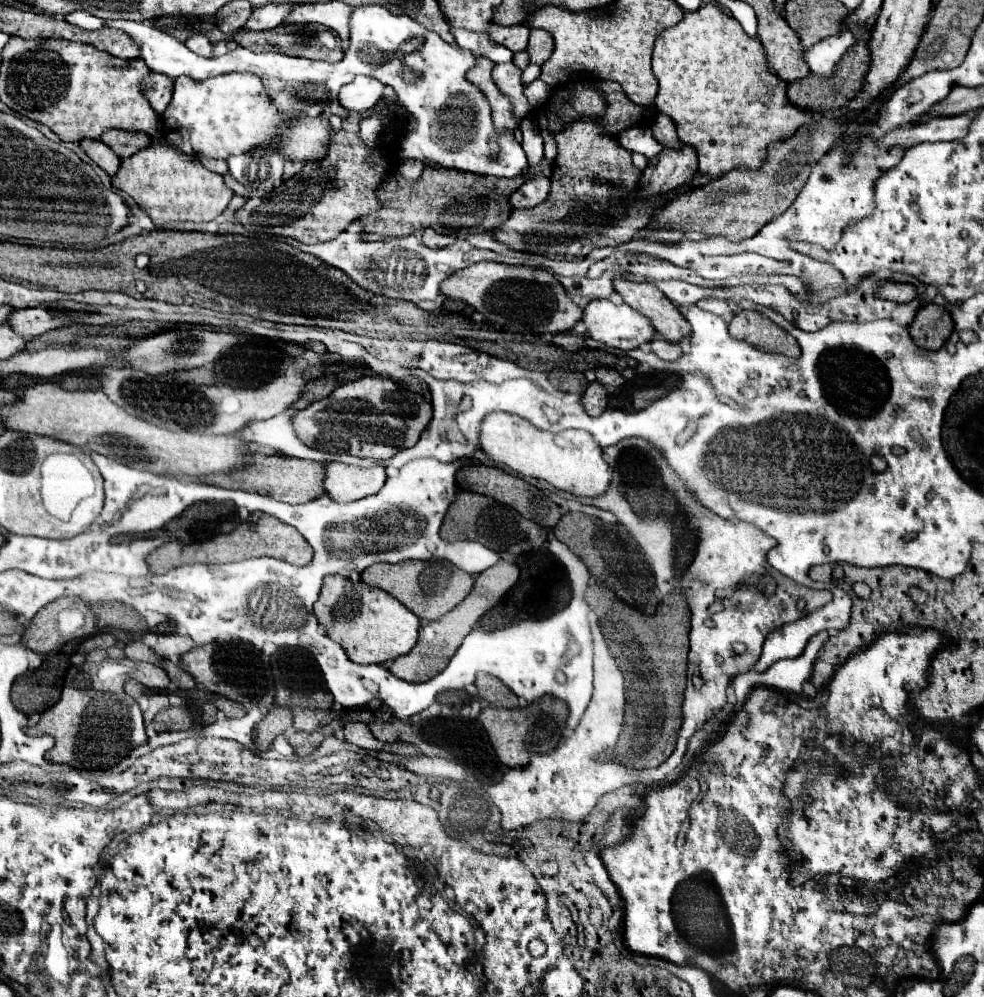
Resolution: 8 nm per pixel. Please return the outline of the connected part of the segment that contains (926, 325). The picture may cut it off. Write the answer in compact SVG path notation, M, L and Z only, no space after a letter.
M923 304L917 310L917 316L911 322L909 332L919 346L927 350L937 350L951 336L953 328L955 328L955 322L949 310L937 304Z

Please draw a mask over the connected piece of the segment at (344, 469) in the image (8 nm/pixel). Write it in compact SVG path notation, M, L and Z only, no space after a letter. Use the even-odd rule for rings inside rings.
M331 462L327 464L325 472L325 492L335 502L353 502L369 494L377 494L387 480L383 466L359 468L341 462Z

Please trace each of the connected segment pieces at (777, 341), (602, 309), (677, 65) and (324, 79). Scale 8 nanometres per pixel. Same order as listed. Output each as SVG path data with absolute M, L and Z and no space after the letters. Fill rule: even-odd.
M743 310L735 314L729 324L729 332L735 338L747 340L765 352L779 352L791 358L797 358L801 354L799 344L791 334L755 310Z
M591 300L589 306L583 312L583 322L587 324L587 336L591 336L593 340L599 340L611 348L619 348L619 350L631 350L631 348L639 348L641 344L647 344L655 338L657 330L653 330L653 324L649 322L647 316L643 316L641 312L633 310L629 304L625 302L611 302L611 300Z
M717 4L701 6L695 12L685 12L683 20L671 28L665 28L653 50L653 74L659 80L659 92L655 106L667 114L675 126L681 142L695 146L699 158L699 172L709 176L723 176L725 172L747 166L759 168L765 150L773 140L791 136L799 126L809 124L813 114L793 110L785 98L785 82L767 72L767 60L763 46L745 34L741 24L725 14Z
M359 6L359 8L355 8L353 18L351 18L351 44L349 44L349 50L347 50L347 54L343 56L341 62L331 64L331 62L321 62L321 60L305 60L305 58L281 56L281 54L275 54L275 52L257 54L257 52L251 52L251 50L247 50L243 46L237 46L235 50L231 50L231 52L227 52L225 56L219 56L219 58L203 58L203 56L191 52L175 36L167 34L165 30L159 30L159 28L151 26L149 20L145 20L145 22L109 20L107 26L127 32L141 46L141 56L145 58L147 66L153 72L165 74L171 80L175 80L179 76L189 76L193 80L207 80L211 76L229 74L229 72L251 72L251 74L257 74L261 78L263 88L269 94L273 106L277 106L279 112L285 118L299 118L299 116L317 118L317 116L321 116L325 112L325 108L329 108L329 104L337 98L337 92L345 82L351 82L353 76L357 76L357 74L365 74L369 78L375 78L375 80L387 84L383 100L389 104L389 108L399 98L399 104L409 114L415 116L413 130L401 142L398 155L400 160L409 158L423 160L423 162L429 160L429 162L435 162L435 164L439 164L443 168L465 170L465 172L473 172L473 174L507 176L507 178L513 178L523 168L527 168L527 158L525 158L525 152L523 152L521 144L515 140L511 130L497 132L493 128L493 124L491 124L491 108L489 108L489 102L487 102L485 94L473 82L467 80L467 72L471 68L475 68L475 64L477 64L475 56L489 56L489 60L493 60L493 62L511 62L511 58L513 58L513 52L509 48L493 42L487 32L469 32L465 28L453 28L451 26L451 34L455 36L455 42L461 46L459 48L459 46L447 44L445 40L441 40L439 34L419 26L409 16L393 16L393 14L389 14L389 10L385 10L381 6ZM407 46L419 46L419 50L407 52ZM491 140L495 140L499 144L499 154L497 156L491 154Z

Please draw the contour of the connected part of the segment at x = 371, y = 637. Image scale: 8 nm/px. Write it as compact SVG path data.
M327 576L321 596L313 606L317 620L327 628L329 638L341 644L357 664L385 664L407 654L417 642L419 618L397 598L365 582L353 582L345 576Z

